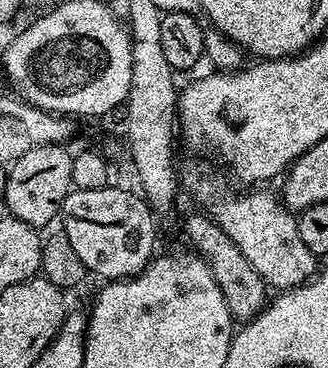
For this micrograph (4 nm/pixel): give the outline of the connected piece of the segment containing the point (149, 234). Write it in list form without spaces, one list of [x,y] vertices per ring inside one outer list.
[[[107,185],[100,189],[80,190],[75,188],[66,195],[62,202],[60,224],[62,233],[68,237],[72,249],[79,254],[80,261],[89,274],[96,274],[104,281],[117,281],[137,276],[146,267],[156,253],[156,220],[155,214],[149,207],[145,198],[137,192],[132,193],[115,185]]]

